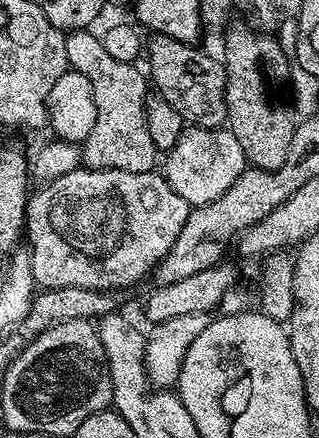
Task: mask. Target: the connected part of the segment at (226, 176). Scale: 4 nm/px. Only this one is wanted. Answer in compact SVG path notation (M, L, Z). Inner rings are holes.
M185 128L183 135L173 149L167 150L162 161L162 175L174 187L182 199L186 199L189 207L205 205L230 191L230 187L242 175L246 168L246 160L242 147L230 129L197 129Z

